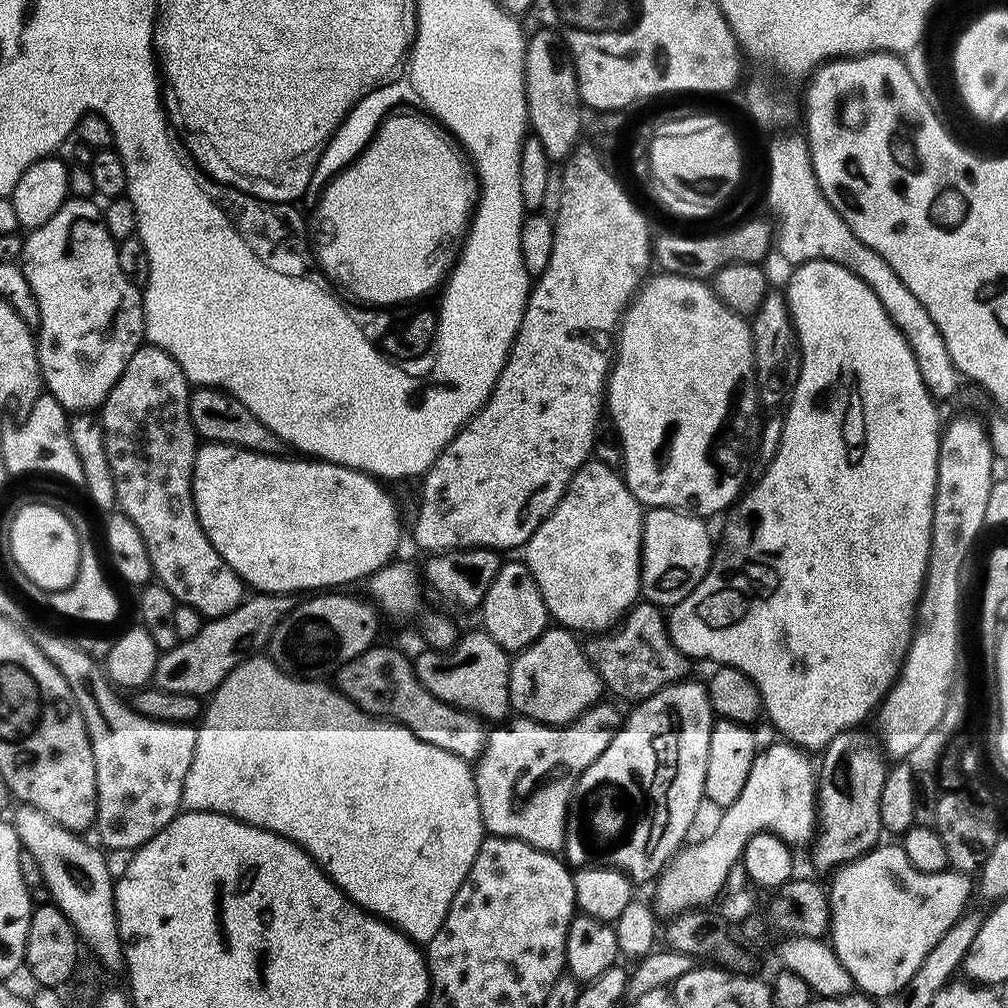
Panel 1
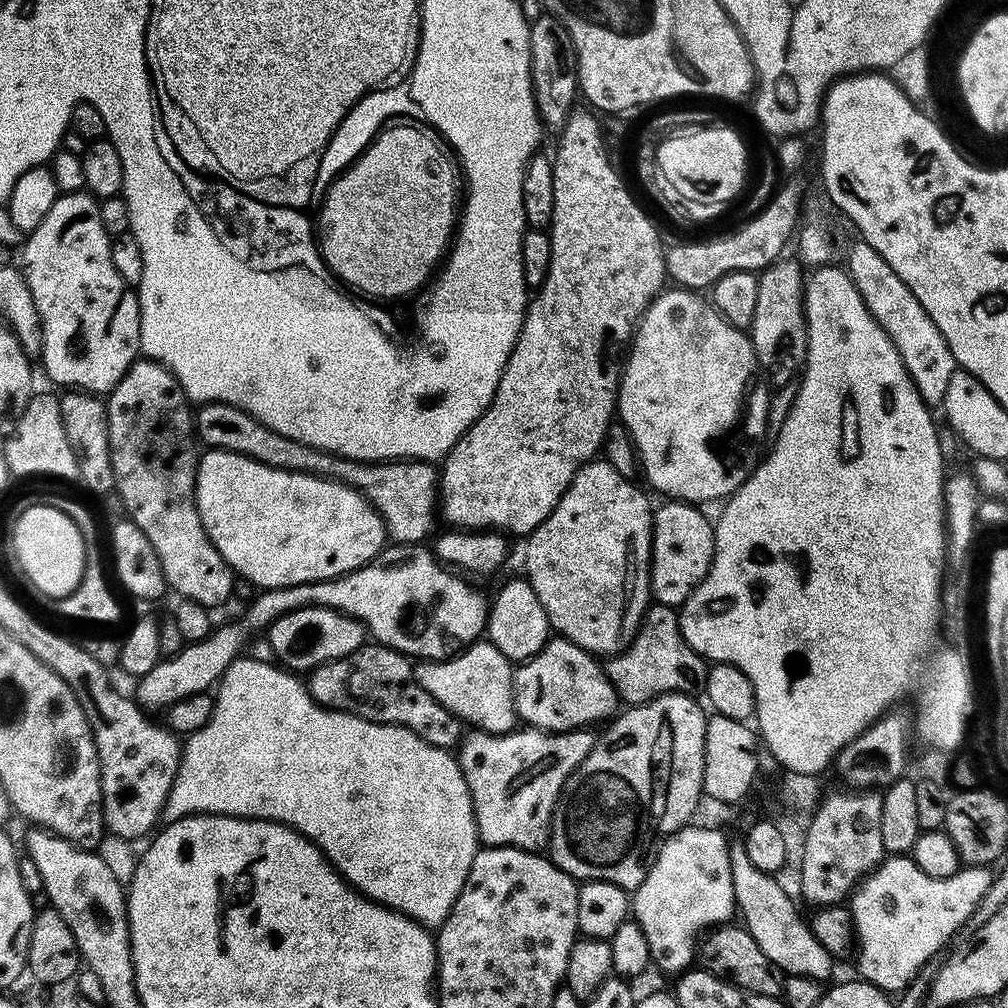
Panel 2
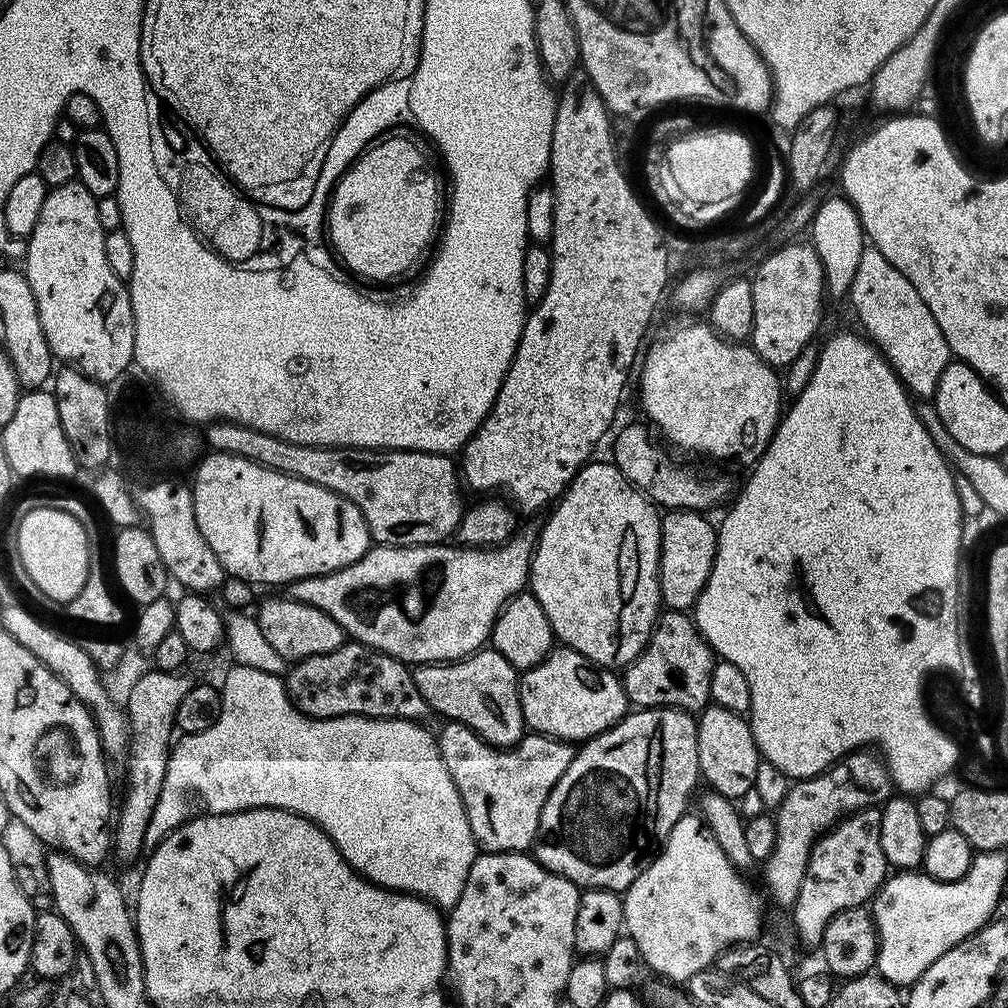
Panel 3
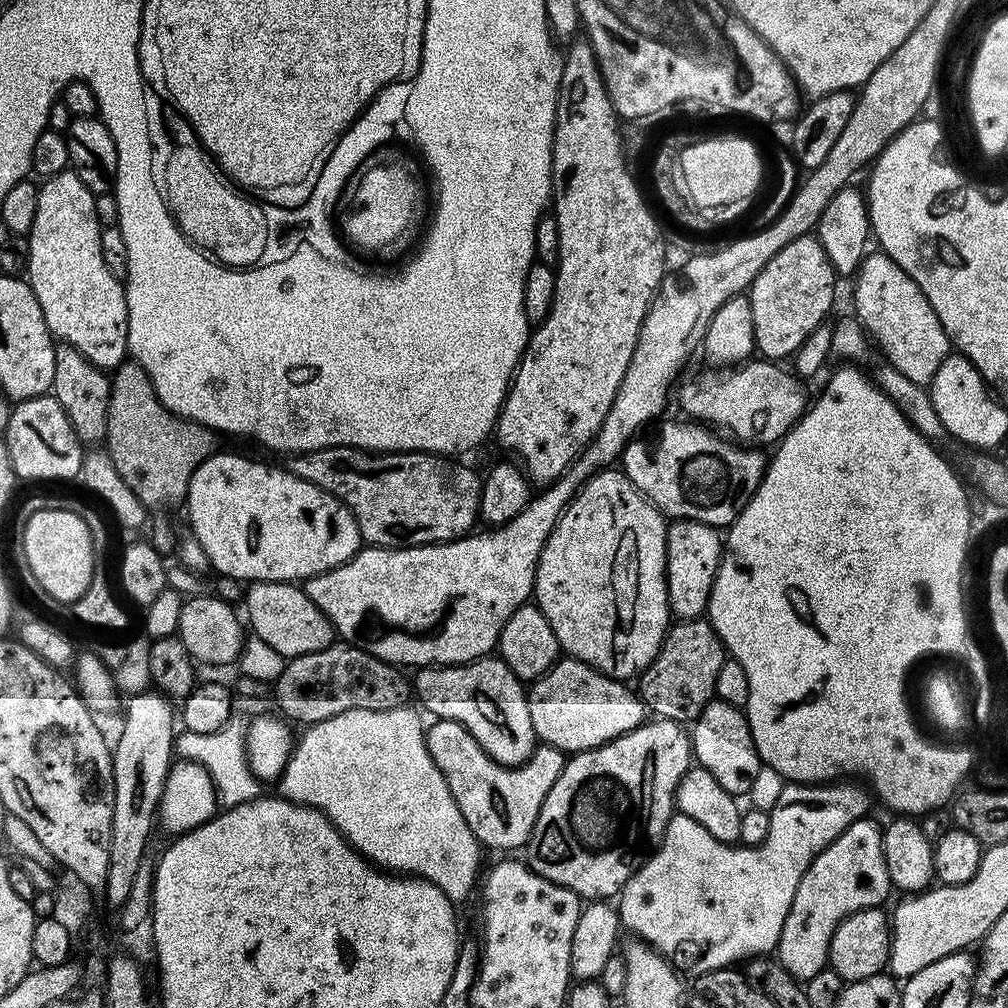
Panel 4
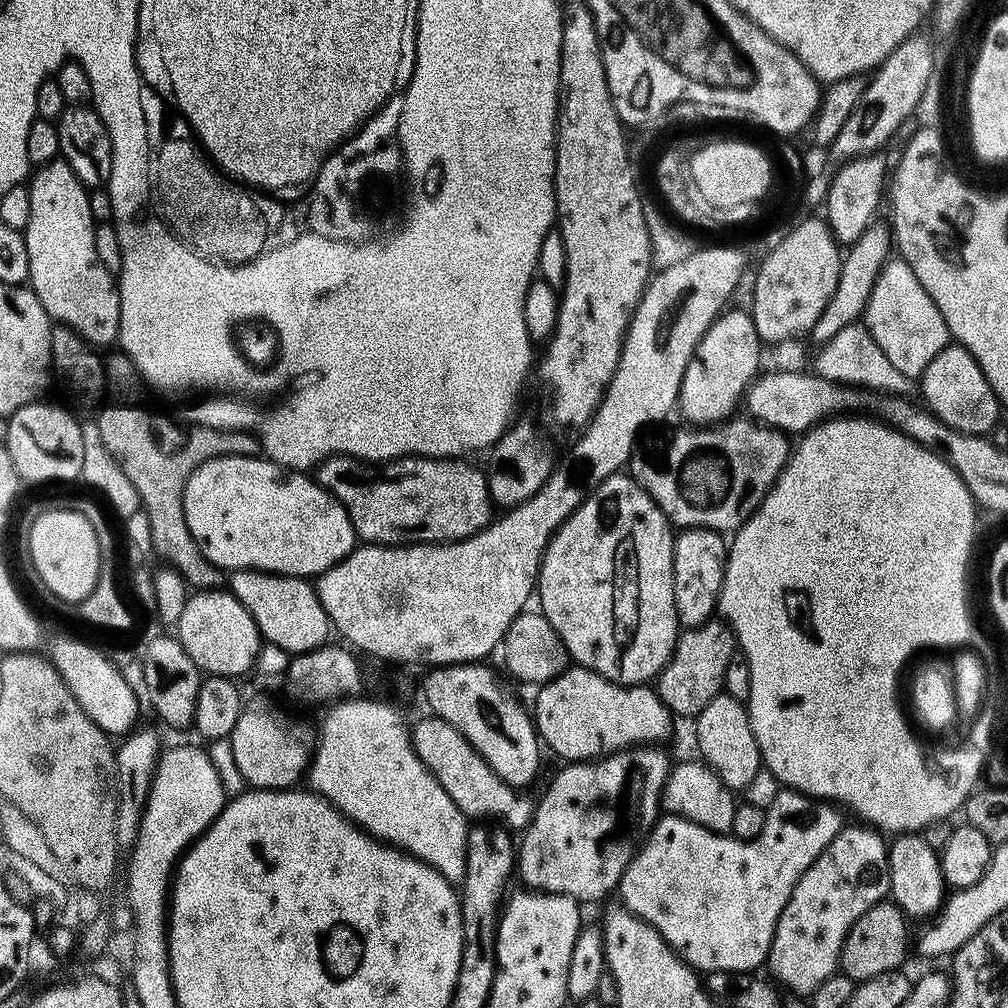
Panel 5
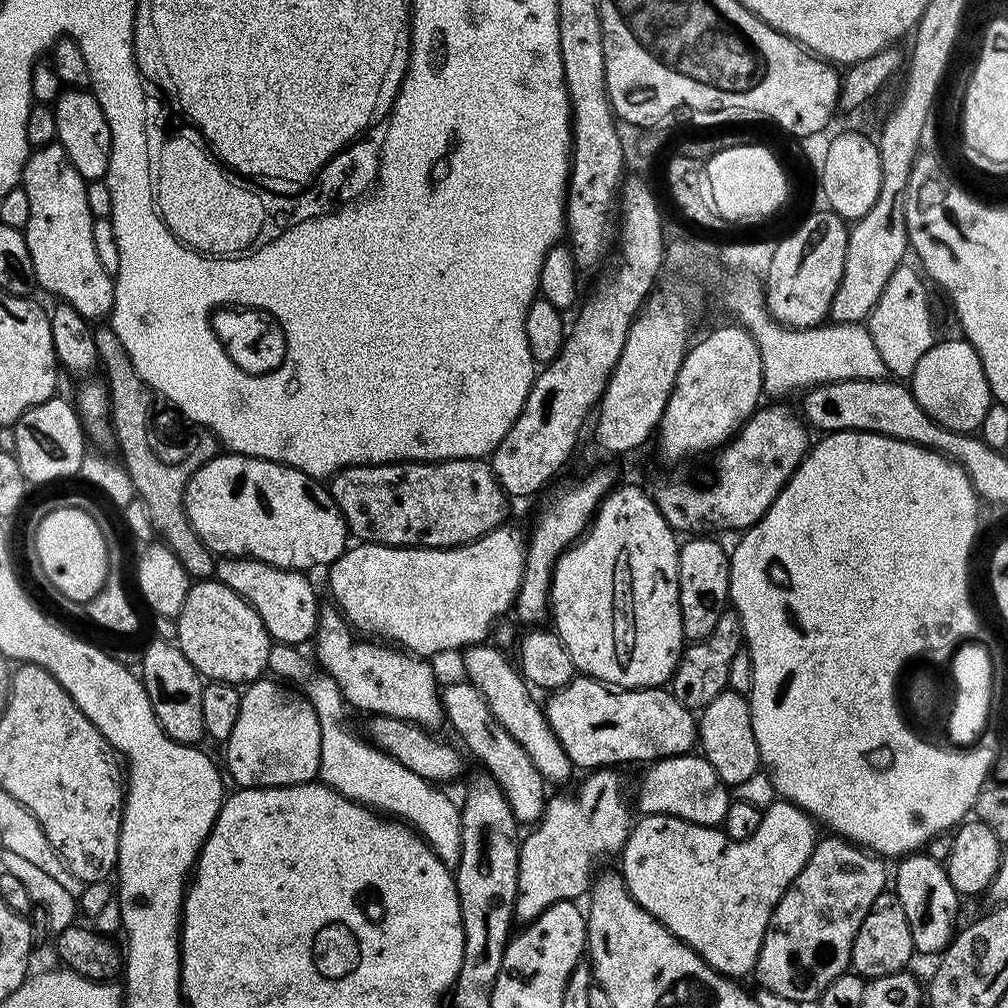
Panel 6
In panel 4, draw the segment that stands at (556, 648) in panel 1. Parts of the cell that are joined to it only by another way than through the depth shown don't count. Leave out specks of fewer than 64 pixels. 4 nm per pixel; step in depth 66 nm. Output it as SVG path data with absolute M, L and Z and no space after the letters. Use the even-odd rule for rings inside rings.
M561 658L544 676L531 681L527 689L528 705L530 706L530 722L534 722L537 741L541 745L556 748L565 754L575 754L594 750L640 724L645 723L646 709L643 700L635 691L628 689L627 683L604 676L596 668L584 664L580 660Z

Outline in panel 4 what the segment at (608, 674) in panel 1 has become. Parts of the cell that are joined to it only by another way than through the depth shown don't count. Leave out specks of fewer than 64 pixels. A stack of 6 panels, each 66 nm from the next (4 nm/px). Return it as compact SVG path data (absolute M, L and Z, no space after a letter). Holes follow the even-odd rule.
M707 619L673 623L664 636L654 662L650 662L650 666L638 677L638 695L643 700L645 709L653 717L674 720L681 726L695 722L715 697L718 670L722 670L725 659L724 644Z

